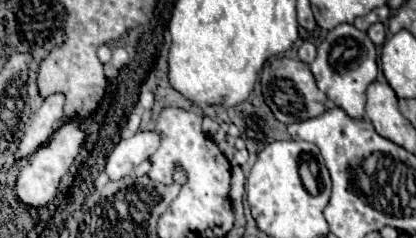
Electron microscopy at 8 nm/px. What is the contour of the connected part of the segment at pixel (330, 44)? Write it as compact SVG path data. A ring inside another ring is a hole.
M339 24L333 28L317 48L311 72L317 80L317 88L323 90L339 108L353 118L365 116L365 90L377 78L377 52L365 32L359 32L353 24Z

